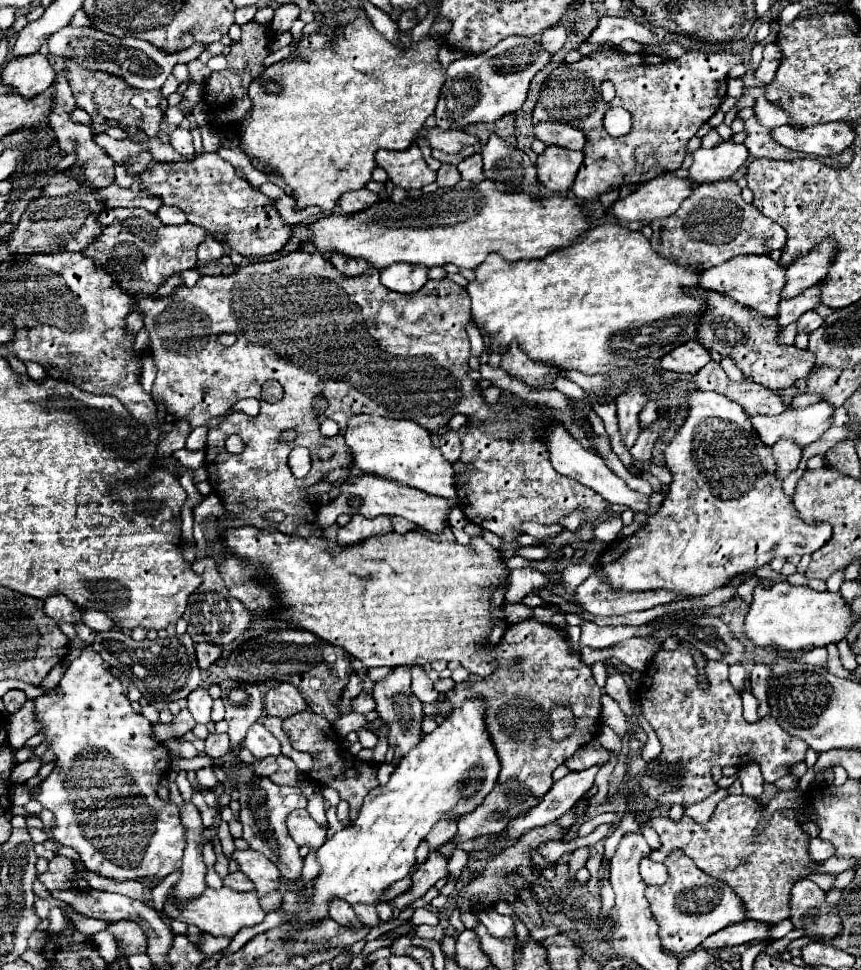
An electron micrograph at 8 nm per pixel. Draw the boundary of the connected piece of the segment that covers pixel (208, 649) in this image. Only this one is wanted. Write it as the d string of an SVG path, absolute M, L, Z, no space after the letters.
M197 643L195 647L195 655L197 655L197 665L201 669L207 669L215 659L221 657L221 647L213 645L213 643Z

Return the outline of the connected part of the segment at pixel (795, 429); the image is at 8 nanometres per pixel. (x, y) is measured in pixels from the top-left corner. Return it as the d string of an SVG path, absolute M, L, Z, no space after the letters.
M819 401L805 409L787 409L775 417L757 415L753 417L753 427L767 447L773 447L781 439L793 439L805 447L831 427L831 415L833 409L825 401Z

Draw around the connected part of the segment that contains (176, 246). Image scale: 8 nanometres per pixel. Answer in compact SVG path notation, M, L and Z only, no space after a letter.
M107 209L99 215L103 225L101 235L85 247L85 255L105 269L121 287L133 297L153 295L173 273L193 269L197 263L197 245L205 239L205 229L193 223L169 227L159 221L155 213L145 209Z

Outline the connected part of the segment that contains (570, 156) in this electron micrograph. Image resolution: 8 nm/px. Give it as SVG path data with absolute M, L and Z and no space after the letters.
M547 147L537 157L537 177L553 193L569 193L575 175L583 163L583 151L571 151L565 147Z

